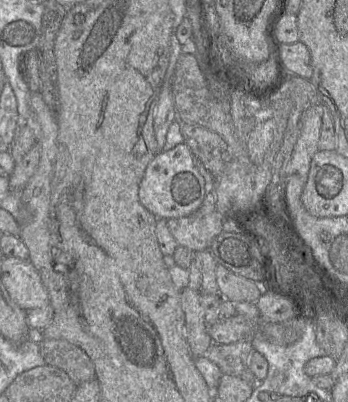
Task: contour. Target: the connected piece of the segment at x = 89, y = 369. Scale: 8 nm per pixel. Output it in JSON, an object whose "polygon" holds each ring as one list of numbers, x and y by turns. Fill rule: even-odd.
{"polygon":[[40,339,39,347,45,364,64,371,77,386,95,378,91,359,77,345,62,339]]}

